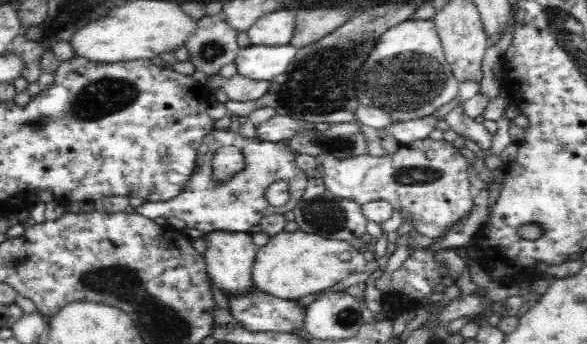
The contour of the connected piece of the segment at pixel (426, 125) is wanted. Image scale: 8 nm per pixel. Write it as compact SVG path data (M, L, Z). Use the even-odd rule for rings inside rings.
M428 115L406 120L406 122L392 122L388 124L389 126L382 128L380 132L383 135L382 139L392 136L399 144L412 144L429 137L435 130L436 121L431 115Z

